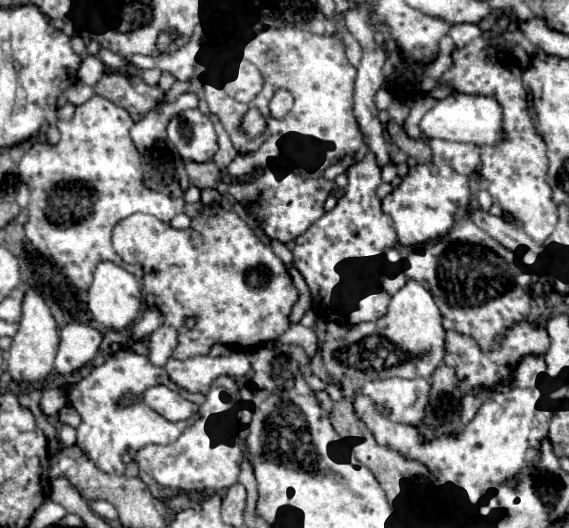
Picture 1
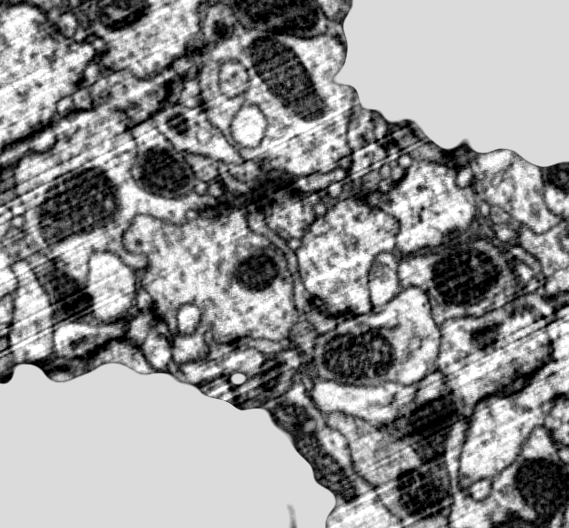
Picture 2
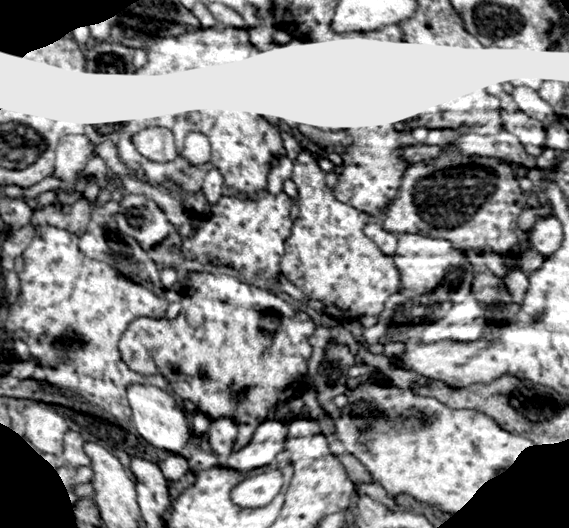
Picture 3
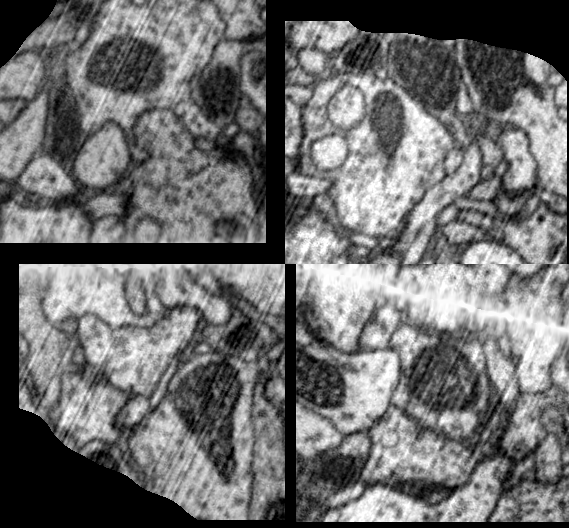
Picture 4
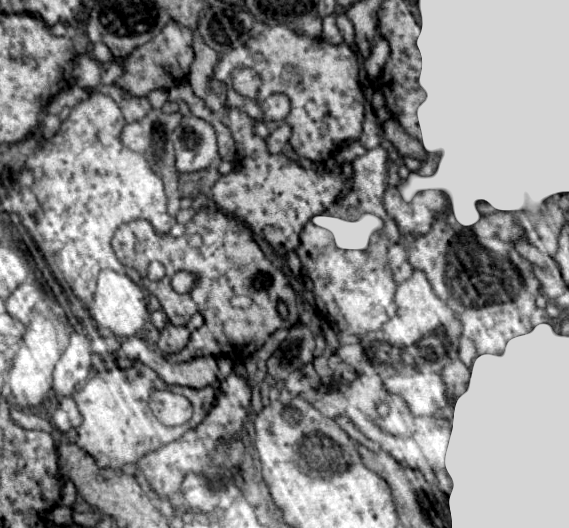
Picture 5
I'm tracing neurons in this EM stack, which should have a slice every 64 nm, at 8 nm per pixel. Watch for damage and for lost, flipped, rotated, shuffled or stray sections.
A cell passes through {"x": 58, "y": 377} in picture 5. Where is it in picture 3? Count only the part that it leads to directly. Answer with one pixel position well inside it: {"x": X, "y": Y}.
{"x": 153, "y": 493}

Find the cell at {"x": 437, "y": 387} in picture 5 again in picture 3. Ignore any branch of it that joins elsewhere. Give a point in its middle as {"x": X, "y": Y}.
{"x": 465, "y": 321}

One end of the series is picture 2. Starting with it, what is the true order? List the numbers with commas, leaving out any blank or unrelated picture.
2, 4, 1, 3, 5

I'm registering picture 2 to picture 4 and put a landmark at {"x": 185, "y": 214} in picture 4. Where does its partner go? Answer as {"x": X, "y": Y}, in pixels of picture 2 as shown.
{"x": 210, "y": 285}

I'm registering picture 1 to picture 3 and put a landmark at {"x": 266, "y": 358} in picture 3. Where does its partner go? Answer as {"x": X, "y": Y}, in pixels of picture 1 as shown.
{"x": 239, "y": 306}

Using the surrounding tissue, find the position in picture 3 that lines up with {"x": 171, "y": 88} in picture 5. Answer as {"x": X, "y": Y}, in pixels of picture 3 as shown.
{"x": 96, "y": 187}

